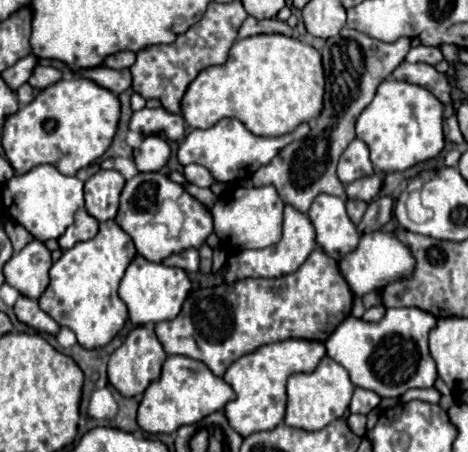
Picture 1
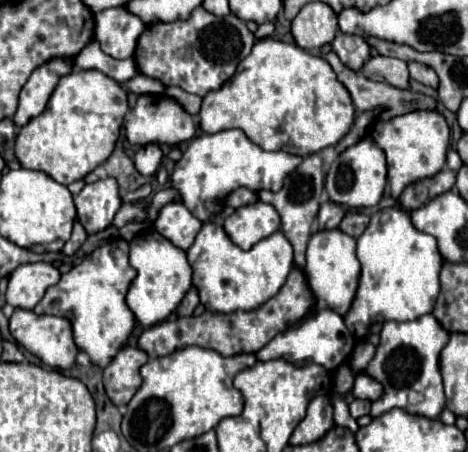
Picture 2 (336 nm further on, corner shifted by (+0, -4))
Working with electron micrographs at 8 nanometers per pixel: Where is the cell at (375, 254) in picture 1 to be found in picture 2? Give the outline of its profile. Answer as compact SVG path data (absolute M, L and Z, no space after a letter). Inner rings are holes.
M390 207L390 209L380 209L378 213L372 215L370 225L366 231L358 237L358 261L362 265L360 281L356 295L352 299L352 305L348 313L344 315L344 323L352 331L356 339L366 339L368 333L376 333L386 321L412 321L424 313L430 313L434 307L434 301L440 291L440 281L438 273L442 267L442 255L438 253L436 239L428 233L418 231L412 221L410 213L400 209L400 207Z

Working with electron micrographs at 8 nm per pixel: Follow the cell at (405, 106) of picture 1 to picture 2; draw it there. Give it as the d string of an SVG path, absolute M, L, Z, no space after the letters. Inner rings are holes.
M412 111L392 117L390 121L376 121L368 127L368 135L388 157L388 181L394 197L398 197L412 181L436 175L446 163L450 127L438 111Z

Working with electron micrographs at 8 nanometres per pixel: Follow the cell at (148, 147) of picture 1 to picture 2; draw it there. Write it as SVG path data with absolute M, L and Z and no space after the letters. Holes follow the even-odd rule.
M156 143L144 145L142 149L136 151L136 155L134 155L134 165L136 165L136 169L138 169L142 175L154 175L154 173L158 171L158 167L160 167L162 157L164 157L164 153L162 153L162 149L160 149Z

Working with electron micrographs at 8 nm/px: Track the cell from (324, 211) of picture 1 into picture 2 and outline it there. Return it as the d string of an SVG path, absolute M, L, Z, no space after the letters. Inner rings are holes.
M342 229L316 231L308 243L304 273L306 273L312 293L316 297L316 307L332 309L332 311L344 315L356 293L358 277L360 277L360 263L356 259L356 239L346 235Z

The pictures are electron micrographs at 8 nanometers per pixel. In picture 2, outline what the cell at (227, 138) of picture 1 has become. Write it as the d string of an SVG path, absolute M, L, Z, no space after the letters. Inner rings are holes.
M226 129L214 135L198 135L194 137L186 151L182 153L182 159L176 163L174 173L170 175L172 185L178 189L182 203L202 221L210 221L220 209L222 199L226 193L248 187L252 191L268 189L278 191L284 183L284 177L300 165L302 157L292 155L286 151L264 151L258 145L254 145L242 129Z

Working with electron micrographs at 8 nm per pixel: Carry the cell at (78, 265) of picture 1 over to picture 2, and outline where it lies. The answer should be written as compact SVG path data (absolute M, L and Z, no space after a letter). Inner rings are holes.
M122 237L112 239L94 249L80 265L64 273L56 285L48 287L34 311L68 317L78 349L86 351L92 363L106 367L134 329L134 315L124 299L134 277L136 269L128 261L128 243Z

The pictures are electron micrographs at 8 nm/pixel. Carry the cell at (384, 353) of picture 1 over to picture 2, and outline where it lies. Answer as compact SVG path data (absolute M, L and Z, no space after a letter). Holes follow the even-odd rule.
M422 315L414 321L386 321L380 331L380 343L374 357L366 365L366 375L382 385L382 395L372 401L372 417L380 417L390 409L404 409L414 415L436 419L446 403L444 385L438 369L438 355L448 343L448 331L436 317Z

